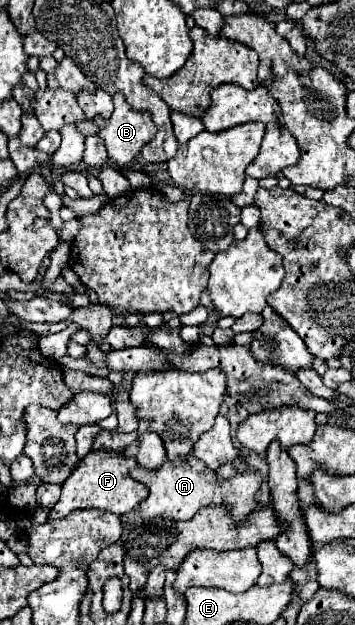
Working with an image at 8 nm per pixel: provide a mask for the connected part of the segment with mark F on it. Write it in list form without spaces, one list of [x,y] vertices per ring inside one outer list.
[[[91,450],[75,468],[75,474],[71,474],[71,478],[67,478],[63,482],[63,492],[59,502],[51,508],[49,518],[51,520],[59,520],[65,518],[67,514],[75,512],[75,510],[105,510],[117,516],[123,516],[127,512],[131,512],[137,504],[141,504],[147,496],[149,490],[147,486],[135,482],[129,476],[129,470],[135,468],[137,462],[135,458],[125,458],[123,454],[107,454],[105,450]]]

